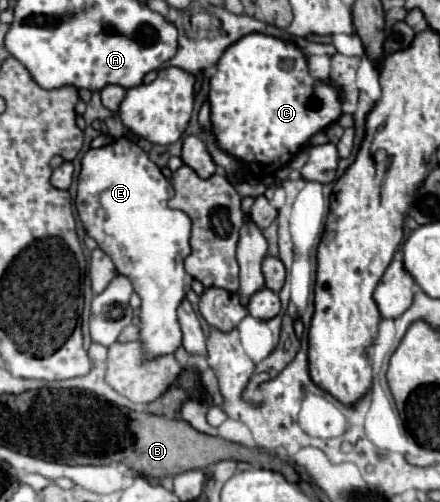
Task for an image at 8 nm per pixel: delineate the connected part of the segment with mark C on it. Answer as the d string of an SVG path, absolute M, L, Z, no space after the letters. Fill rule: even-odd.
M251 32L241 40L233 42L223 56L219 58L215 72L209 78L209 102L211 102L211 126L215 134L217 146L231 154L235 160L241 162L243 168L251 172L251 166L271 166L283 168L287 166L303 146L321 132L323 128L331 126L341 116L341 90L329 82L317 80L311 76L307 66L307 56L301 48L293 42Z

